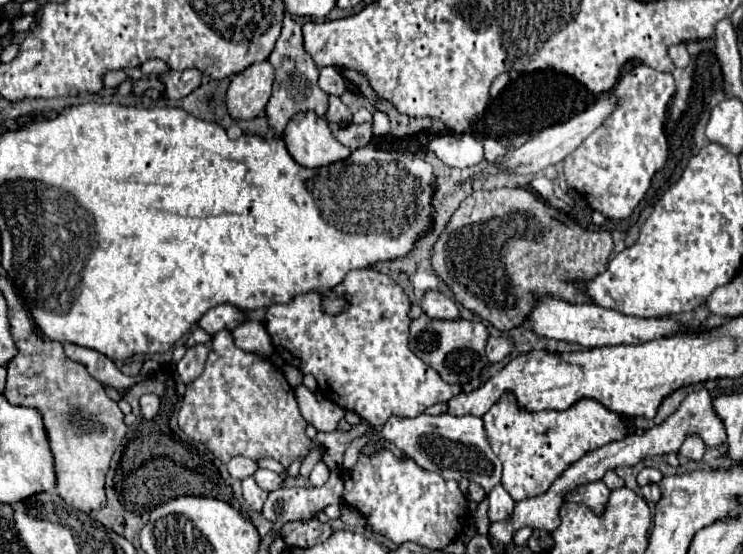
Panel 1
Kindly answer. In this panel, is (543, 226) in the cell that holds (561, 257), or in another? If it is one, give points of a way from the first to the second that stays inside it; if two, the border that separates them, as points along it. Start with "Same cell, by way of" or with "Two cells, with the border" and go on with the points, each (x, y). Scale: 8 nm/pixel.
Same cell, by way of (561, 231)

